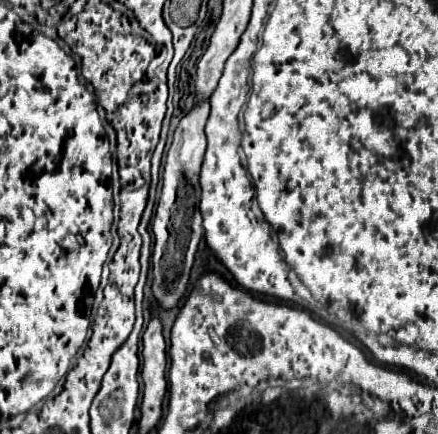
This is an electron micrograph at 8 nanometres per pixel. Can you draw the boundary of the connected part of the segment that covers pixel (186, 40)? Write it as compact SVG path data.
M168 26L170 32L172 32L172 44L174 44L174 60L168 68L168 82L174 82L174 70L176 70L176 64L182 60L182 56L186 54L186 50L190 48L190 42L196 34L196 28L198 26L188 26L188 28L180 28L180 26Z

